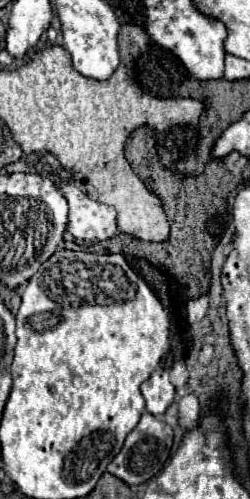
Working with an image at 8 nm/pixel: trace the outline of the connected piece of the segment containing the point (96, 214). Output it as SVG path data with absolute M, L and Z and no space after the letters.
M59 183L55 187L67 199L67 205L69 205L67 231L75 239L99 243L99 241L107 241L119 233L117 231L117 213L113 207L89 199L83 191L75 189L69 183Z

